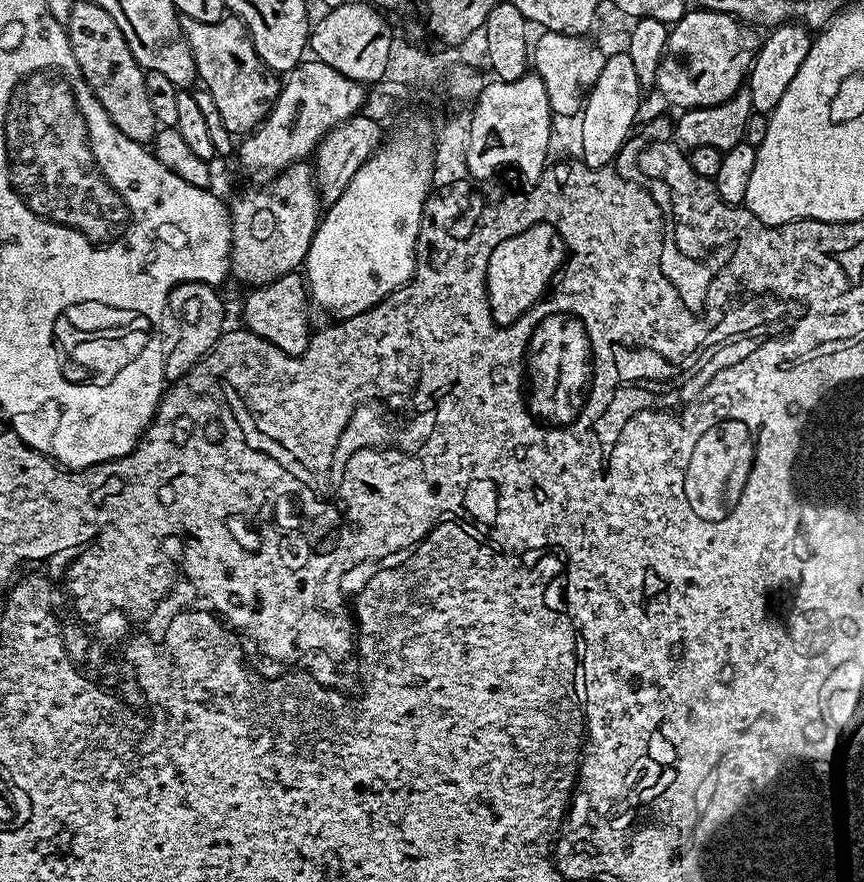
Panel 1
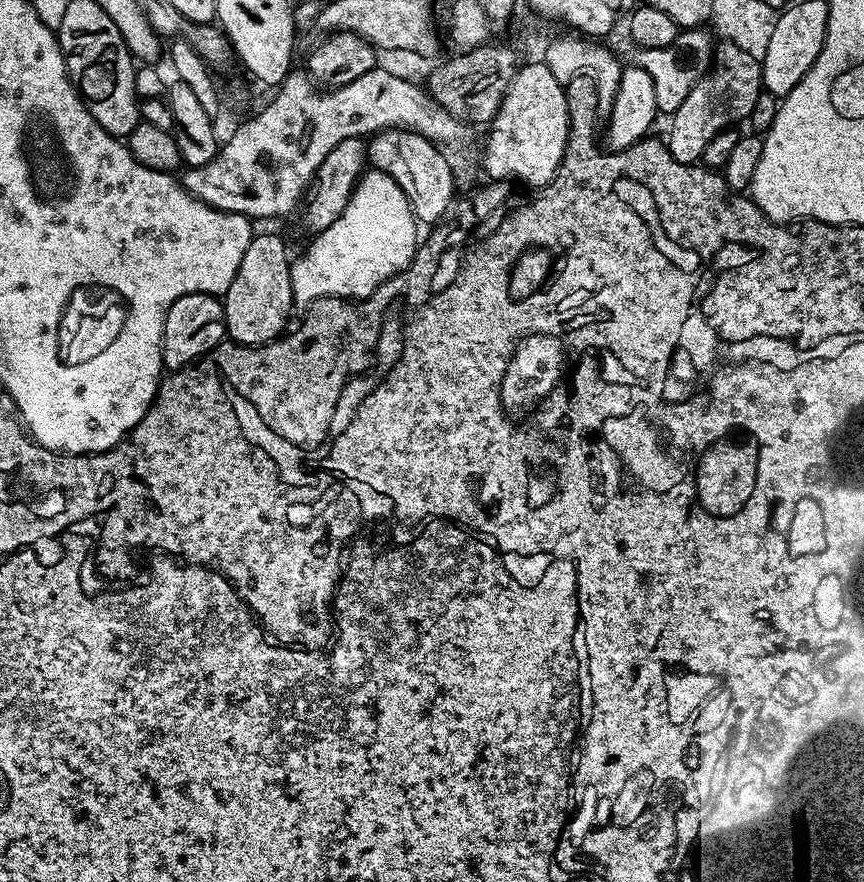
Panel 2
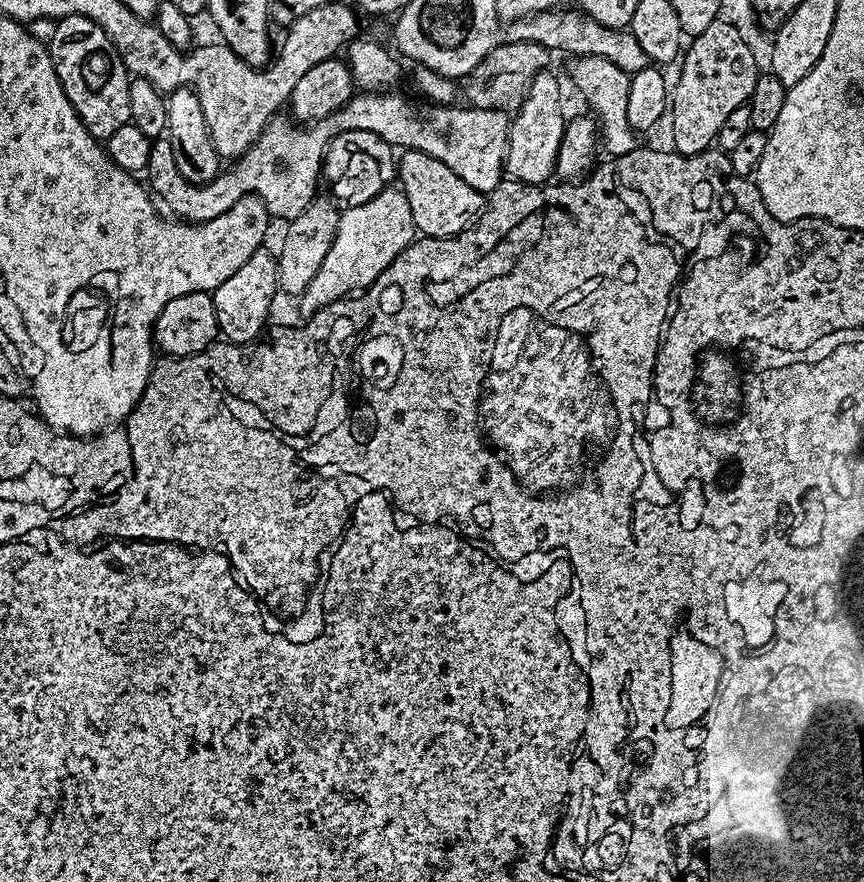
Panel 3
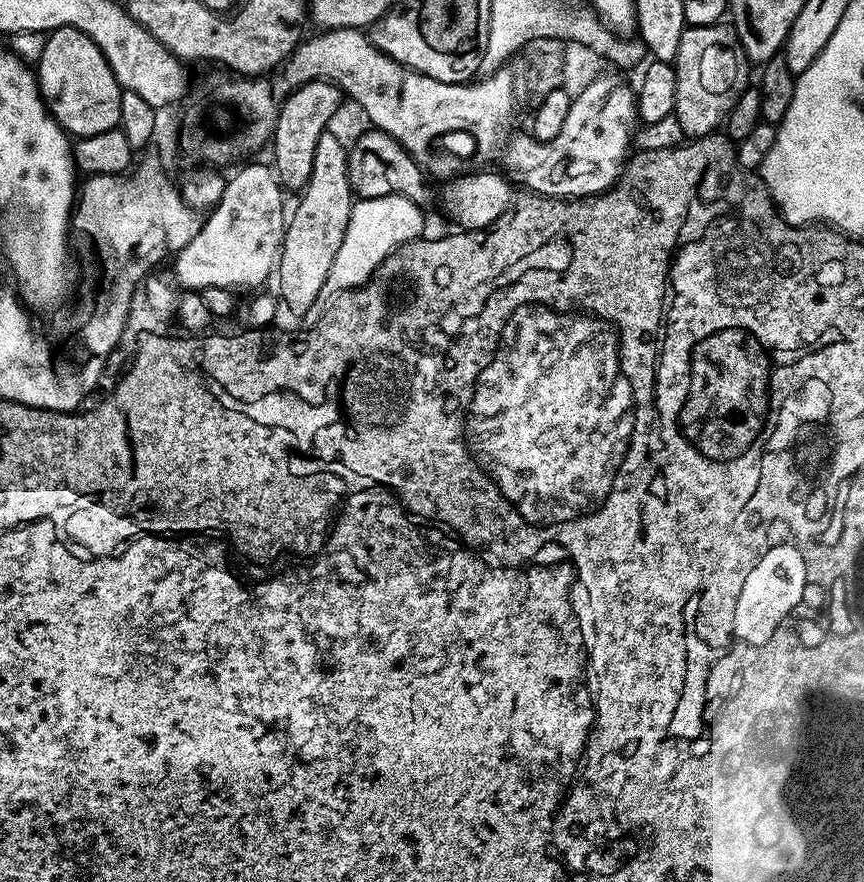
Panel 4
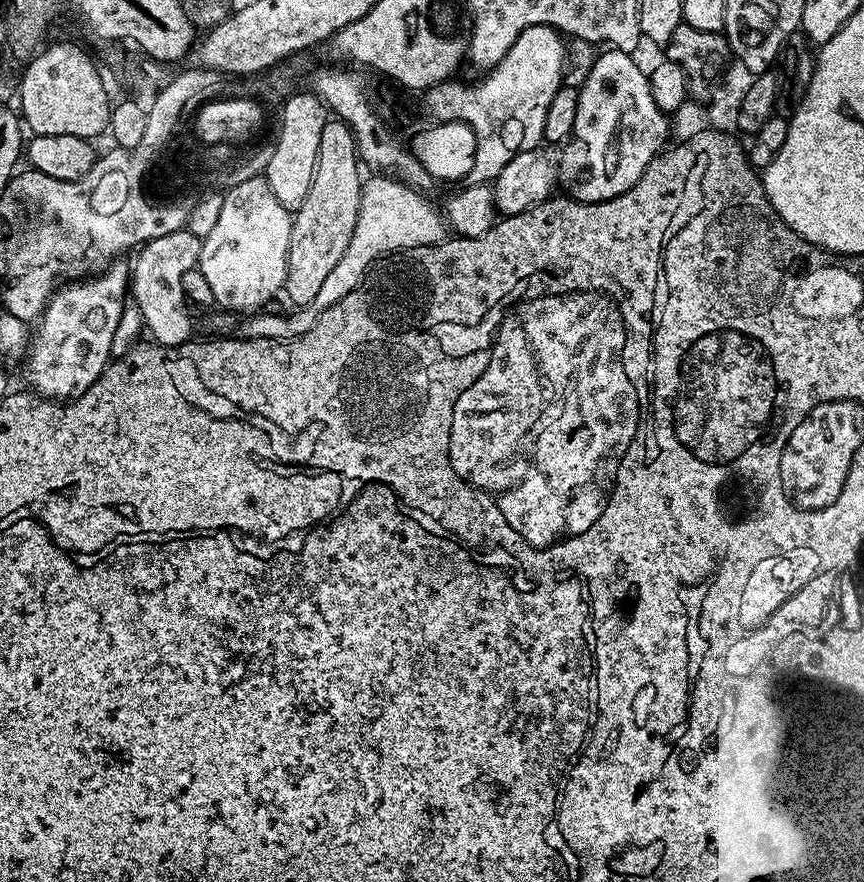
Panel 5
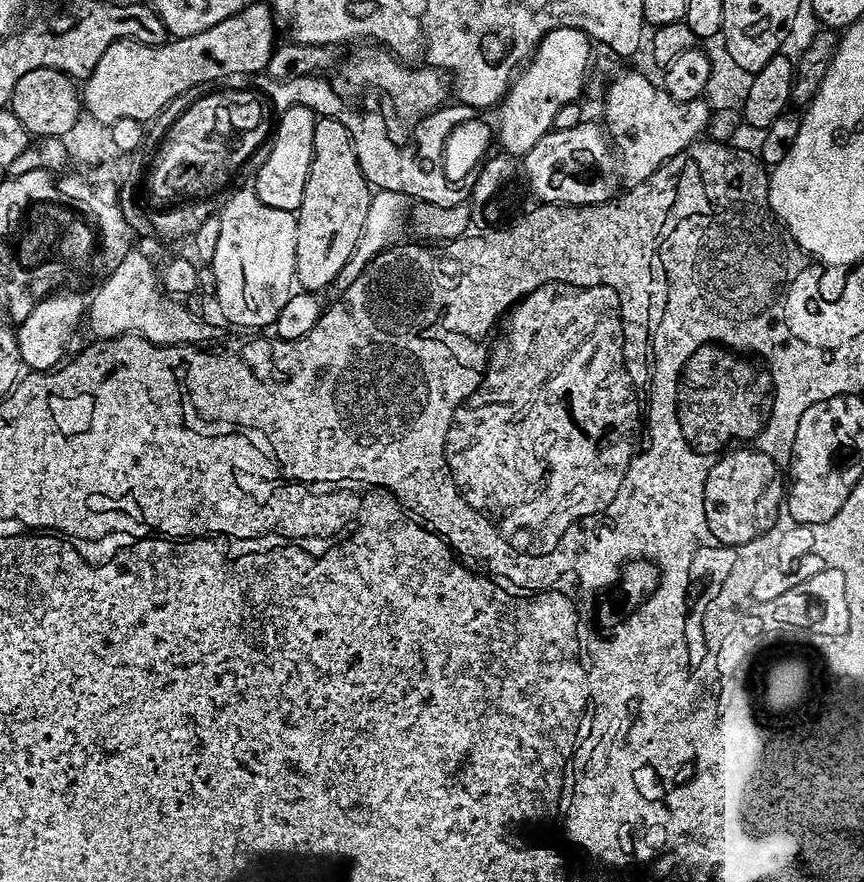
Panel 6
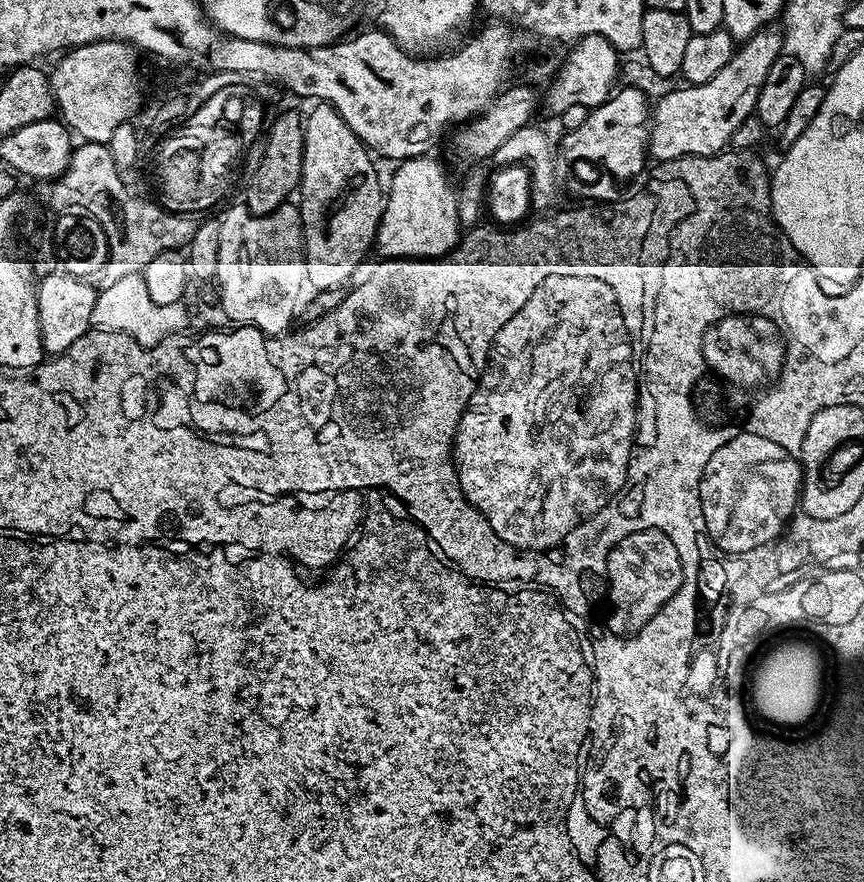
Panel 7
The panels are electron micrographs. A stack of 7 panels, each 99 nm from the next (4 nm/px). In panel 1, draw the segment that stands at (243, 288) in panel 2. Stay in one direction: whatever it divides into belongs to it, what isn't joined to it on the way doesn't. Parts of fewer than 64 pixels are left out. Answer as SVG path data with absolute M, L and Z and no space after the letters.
M299 271L287 272L263 286L256 286L244 300L244 324L248 332L258 334L261 340L278 346L287 356L301 356L308 349L310 327L308 308L310 297L305 277Z

